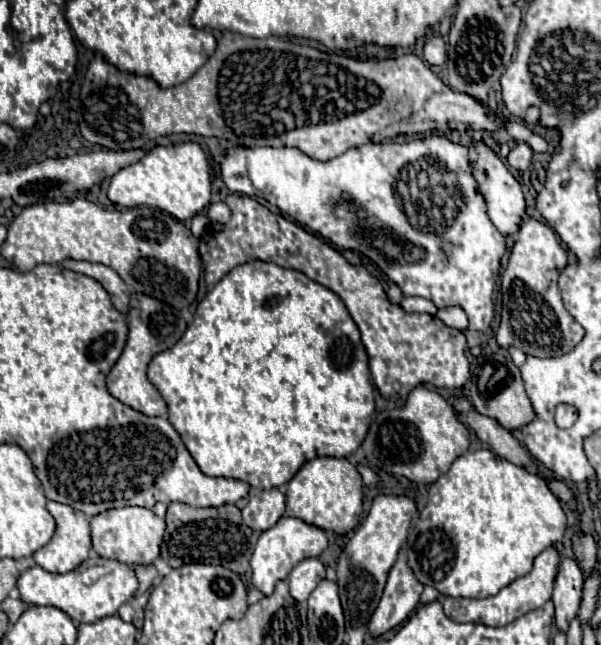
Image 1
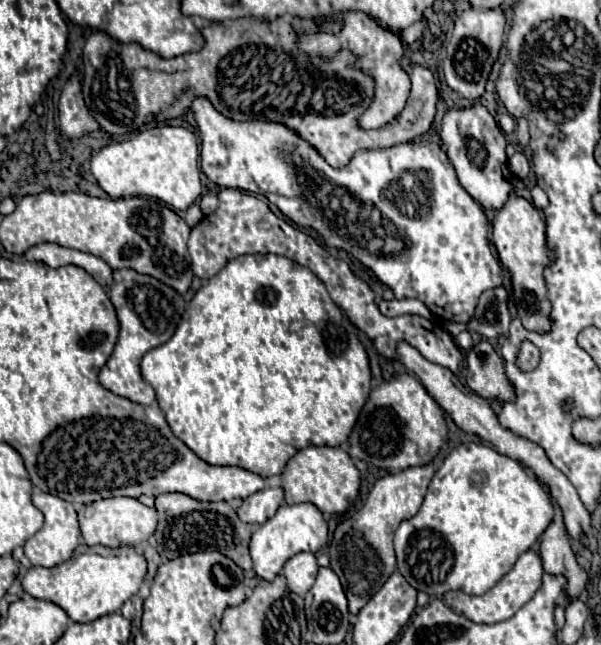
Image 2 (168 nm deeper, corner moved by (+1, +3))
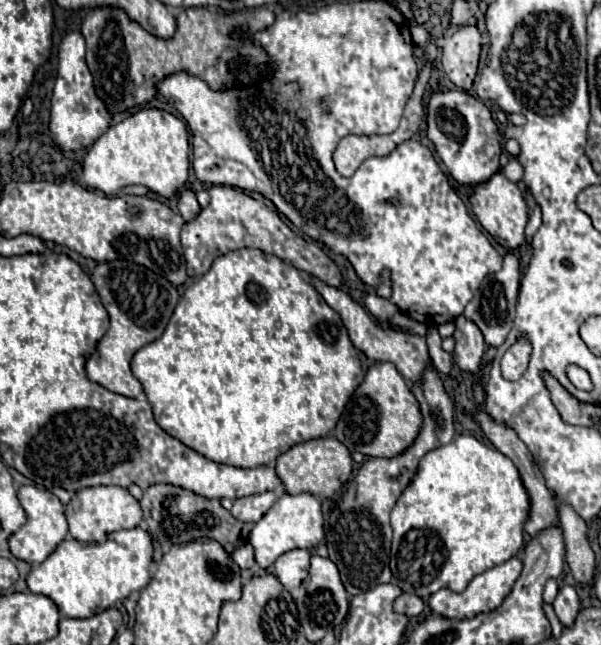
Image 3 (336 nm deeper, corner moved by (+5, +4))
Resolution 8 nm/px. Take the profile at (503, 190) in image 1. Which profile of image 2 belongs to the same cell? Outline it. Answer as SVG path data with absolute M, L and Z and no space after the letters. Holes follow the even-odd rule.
M475 103L469 109L461 111L447 111L443 117L441 139L447 143L449 159L455 165L459 183L465 191L483 207L483 209L501 209L513 195L513 173L507 167L505 155L505 135L501 133L499 125L495 123L493 115L481 105Z

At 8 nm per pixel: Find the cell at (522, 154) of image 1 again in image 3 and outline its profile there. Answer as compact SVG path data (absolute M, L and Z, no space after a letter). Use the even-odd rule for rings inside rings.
M511 158L509 164L505 166L505 176L507 176L511 182L515 182L515 184L523 178L523 168L521 168L521 164L519 164L515 158Z

